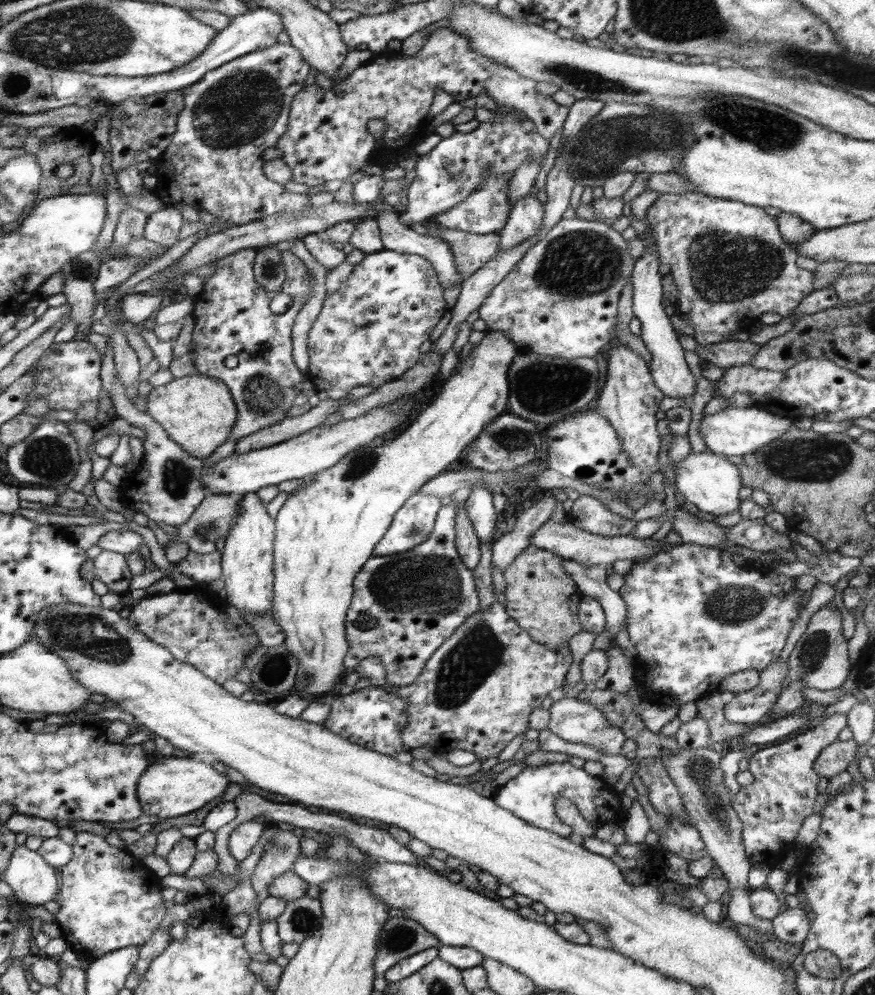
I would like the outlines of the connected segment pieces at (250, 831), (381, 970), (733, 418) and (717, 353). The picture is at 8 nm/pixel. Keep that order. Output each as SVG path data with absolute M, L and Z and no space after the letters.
M253 819L240 824L234 830L228 840L228 848L232 858L235 858L237 863L243 863L243 860L248 858L252 853L252 849L258 841L264 830L269 825L269 822L262 819Z
M403 916L388 918L382 925L379 949L374 961L376 976L380 977L402 958L438 947L440 941L418 922Z
M728 407L716 414L703 416L699 432L707 451L724 456L744 456L766 447L770 442L782 437L792 426L794 426L794 420L782 412L769 411L760 407Z
M679 334L678 341L685 350L690 350L698 355L701 361L708 361L720 369L728 369L734 366L750 365L752 358L764 348L762 345L749 341L729 340L710 346L698 346L693 336Z

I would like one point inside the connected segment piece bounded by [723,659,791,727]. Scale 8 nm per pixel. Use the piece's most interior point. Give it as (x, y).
(751, 707)

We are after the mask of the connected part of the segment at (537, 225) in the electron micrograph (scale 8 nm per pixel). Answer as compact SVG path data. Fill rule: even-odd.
M530 194L519 198L508 213L506 224L496 232L499 251L508 250L533 238L543 227L544 205Z

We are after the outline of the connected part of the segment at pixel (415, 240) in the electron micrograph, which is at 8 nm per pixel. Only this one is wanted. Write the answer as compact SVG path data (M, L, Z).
M383 205L378 208L374 219L381 232L383 247L386 250L393 250L399 253L417 254L423 259L430 261L439 276L439 282L443 286L443 290L448 289L448 287L454 283L462 284L464 278L457 273L448 244L441 240L441 238L416 233L411 227L406 226L399 219L399 215L400 211L398 209L391 209Z

